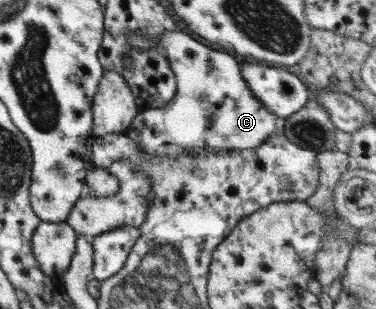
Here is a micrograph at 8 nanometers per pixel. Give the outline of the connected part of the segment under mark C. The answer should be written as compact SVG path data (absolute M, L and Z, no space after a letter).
M181 31L164 34L157 44L162 45L174 71L177 92L166 106L139 111L124 131L128 138L138 140L142 154L150 158L179 157L181 153L197 154L205 149L256 148L266 138L283 134L282 128L276 126L278 116L268 111L249 90L235 55L208 48Z

